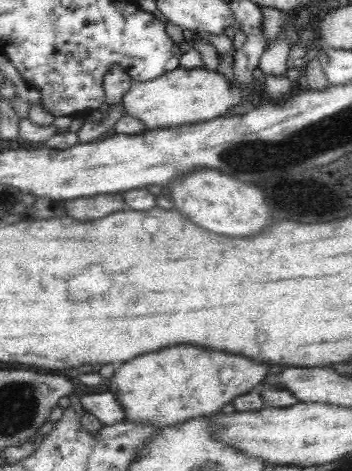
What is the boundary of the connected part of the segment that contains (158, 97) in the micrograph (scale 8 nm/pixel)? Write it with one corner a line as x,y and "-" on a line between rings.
179,66
152,80
132,82
120,103
125,116
140,120
148,131
154,131
192,126
223,117
240,100
240,87
230,85
223,74
205,68
186,69

